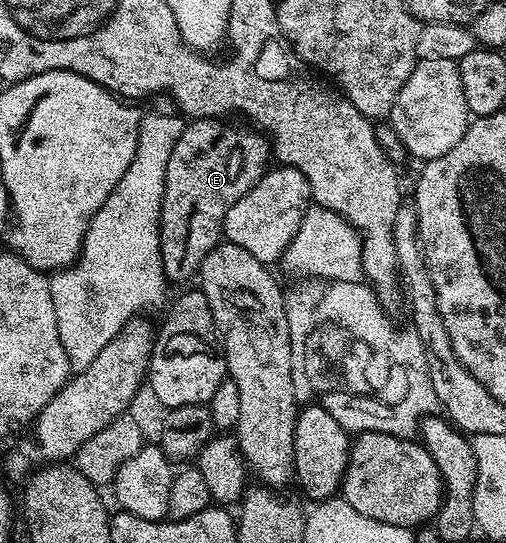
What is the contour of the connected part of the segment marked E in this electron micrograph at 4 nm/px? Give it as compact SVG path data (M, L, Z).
M197 118L189 121L185 125L184 131L178 138L178 142L174 144L173 152L170 155L169 164L166 165L165 176L165 194L161 202L160 212L160 238L161 238L161 258L162 268L164 269L164 277L169 283L172 282L188 282L197 277L200 273L200 265L202 260L206 258L208 253L216 246L220 245L224 232L224 217L226 212L230 212L230 208L234 208L234 204L238 204L238 200L242 200L242 196L246 196L246 192L250 192L250 188L254 188L254 184L258 184L258 180L266 173L270 166L270 143L261 131L253 128L251 125L235 126L235 121L221 120L218 118Z

